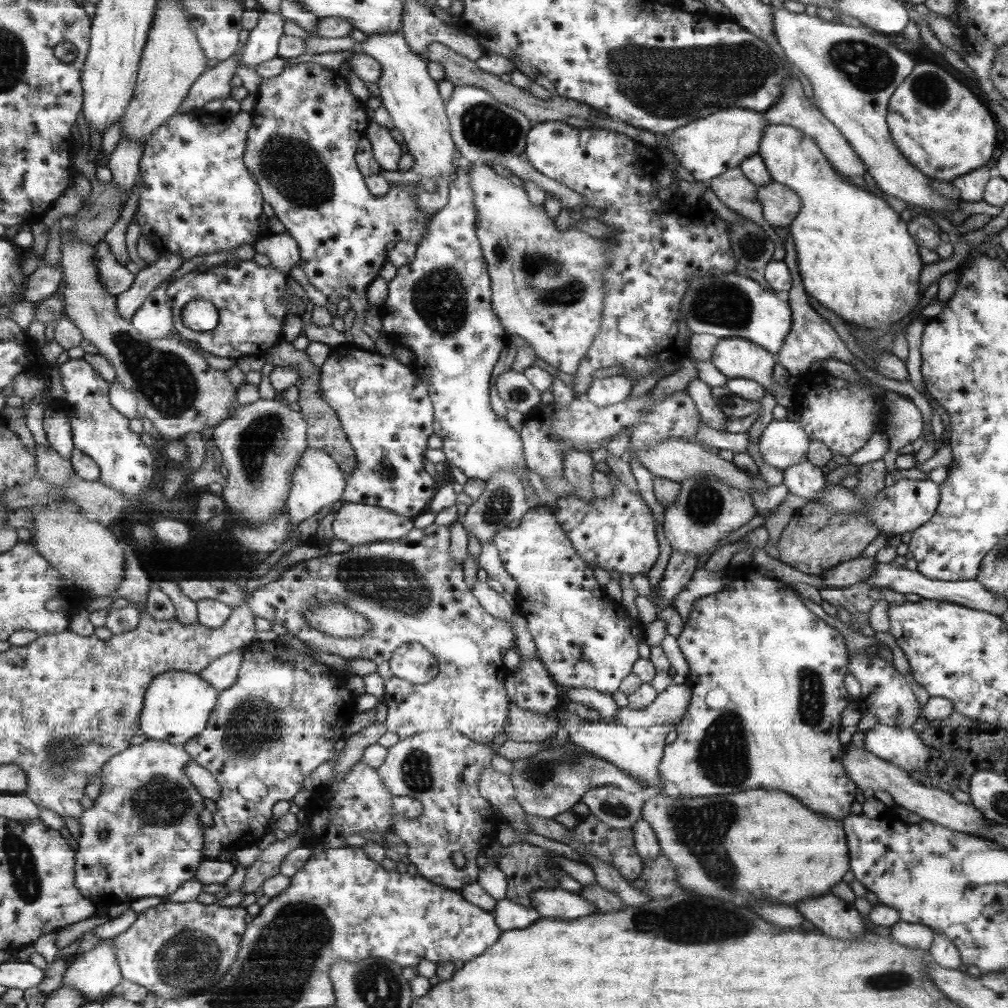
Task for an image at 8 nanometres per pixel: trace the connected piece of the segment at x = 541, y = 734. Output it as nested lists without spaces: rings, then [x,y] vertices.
[[[511,702],[507,730],[509,739],[518,742],[542,742],[559,734],[560,721],[555,715],[534,714]]]

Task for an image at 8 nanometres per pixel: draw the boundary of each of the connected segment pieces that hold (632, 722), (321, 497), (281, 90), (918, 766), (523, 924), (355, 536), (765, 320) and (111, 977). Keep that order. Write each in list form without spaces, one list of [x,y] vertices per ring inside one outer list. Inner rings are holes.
[[[688,683],[676,684],[668,686],[668,688],[656,695],[654,702],[646,708],[640,710],[632,710],[628,705],[619,707],[615,716],[615,722],[626,726],[629,729],[646,728],[649,726],[674,725],[678,724],[681,716],[686,712],[688,703],[690,702],[691,687]]]
[[[310,449],[302,455],[293,476],[293,488],[287,502],[290,525],[300,525],[304,520],[318,514],[322,508],[343,501],[347,490],[348,475],[325,451]]]
[[[301,62],[297,63],[295,65],[289,64],[285,70],[283,70],[282,74],[279,74],[278,76],[275,76],[274,78],[270,79],[263,79],[262,84],[260,85],[260,89],[258,90],[257,94],[257,102],[254,106],[253,115],[254,115],[254,132],[250,132],[250,152],[245,152],[245,164],[250,164],[250,172],[254,172],[254,176],[258,176],[258,184],[262,184],[262,194],[266,196],[266,202],[270,206],[272,206],[275,217],[282,222],[285,226],[285,230],[290,233],[290,236],[296,240],[297,245],[299,246],[299,253],[301,256],[299,266],[302,270],[304,270],[305,275],[307,276],[308,282],[314,287],[317,288],[324,296],[330,296],[330,294],[338,294],[339,298],[350,298],[352,294],[362,294],[366,288],[368,288],[368,284],[374,280],[374,278],[378,278],[381,272],[381,268],[384,266],[385,262],[387,261],[387,255],[388,251],[386,250],[386,244],[388,242],[398,242],[400,239],[402,240],[409,240],[414,241],[416,244],[419,244],[419,242],[422,240],[422,237],[425,235],[425,228],[426,225],[429,223],[429,216],[432,215],[432,213],[422,214],[417,210],[417,202],[415,202],[415,194],[413,194],[413,191],[416,190],[416,187],[414,185],[400,185],[400,184],[391,184],[390,191],[388,191],[388,194],[385,194],[384,196],[374,196],[373,193],[370,192],[368,185],[365,183],[365,175],[360,171],[357,165],[356,161],[356,154],[358,151],[358,146],[360,143],[361,138],[365,134],[366,130],[369,128],[368,124],[368,114],[364,112],[364,103],[358,102],[358,99],[356,96],[353,95],[352,92],[350,92],[349,84],[347,80],[344,80],[342,78],[342,75],[340,74],[334,74],[334,71],[330,70],[324,70],[324,67],[322,67],[320,64],[317,63],[310,63],[310,62]]]
[[[876,724],[865,732],[866,750],[896,764],[906,772],[926,770],[931,763],[930,749],[921,736],[910,728]]]
[[[509,899],[498,901],[492,913],[502,931],[526,929],[541,918],[534,908],[526,908]]]
[[[343,501],[332,524],[334,538],[348,546],[398,540],[413,529],[414,519],[385,508]]]
[[[744,274],[692,275],[689,287],[681,298],[681,315],[694,334],[712,334],[718,338],[743,338],[775,356],[781,350],[793,324],[789,301],[782,301]]]
[[[114,939],[104,940],[93,951],[77,953],[69,966],[64,985],[84,991],[99,1000],[116,992],[125,979]]]

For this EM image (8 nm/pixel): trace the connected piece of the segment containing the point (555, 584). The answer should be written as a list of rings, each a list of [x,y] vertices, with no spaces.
[[[540,505],[529,509],[517,528],[498,529],[493,542],[504,568],[518,582],[515,598],[519,607],[516,612],[526,619],[538,657],[556,684],[562,687],[595,688],[608,694],[616,692],[622,680],[633,673],[634,664],[640,657],[638,643],[644,641],[645,624],[638,618],[629,617],[622,603],[602,590],[592,568],[574,548],[550,508]]]

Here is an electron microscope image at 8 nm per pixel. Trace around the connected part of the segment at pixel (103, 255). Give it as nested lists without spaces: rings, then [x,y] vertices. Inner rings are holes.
[[[105,240],[96,245],[98,256],[97,263],[101,270],[101,277],[106,288],[115,295],[124,294],[132,288],[135,275],[126,264],[122,265],[114,256],[110,244]]]

